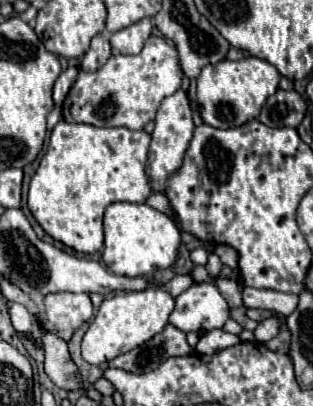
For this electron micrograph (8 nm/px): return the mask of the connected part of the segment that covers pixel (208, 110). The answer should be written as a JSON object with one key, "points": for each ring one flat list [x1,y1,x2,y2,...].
{"points":[[244,58,244,60,222,60,206,66,198,76,198,104,204,124,214,128,236,128,250,120,256,120,266,98,279,88,280,72,266,60]]}

